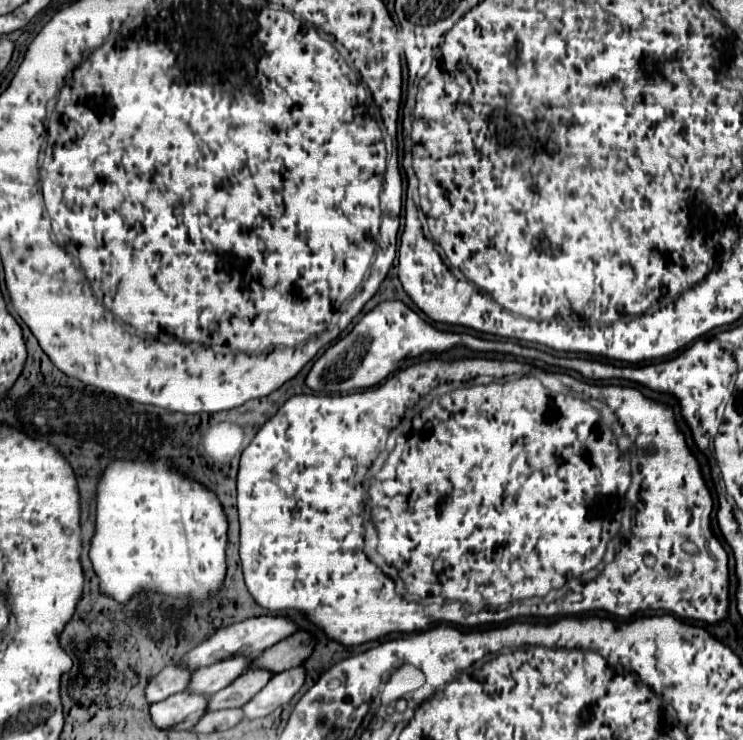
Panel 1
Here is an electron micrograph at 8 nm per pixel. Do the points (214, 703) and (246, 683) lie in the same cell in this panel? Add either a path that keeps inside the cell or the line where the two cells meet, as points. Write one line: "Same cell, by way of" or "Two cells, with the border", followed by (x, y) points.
Same cell, by way of (230, 691)

